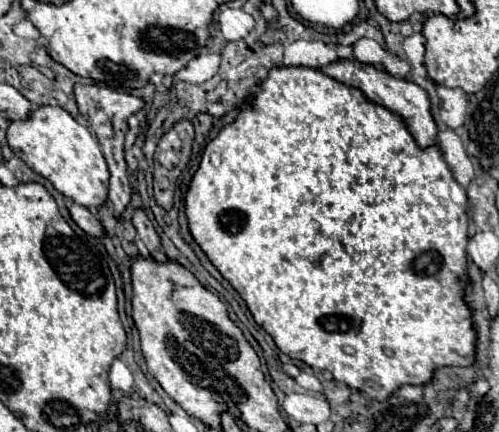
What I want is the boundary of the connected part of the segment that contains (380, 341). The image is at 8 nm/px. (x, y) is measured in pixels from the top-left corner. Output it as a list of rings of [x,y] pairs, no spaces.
[[[273,67],[267,81],[261,83],[261,91],[237,115],[235,123],[223,127],[205,147],[201,165],[185,197],[185,213],[193,239],[245,299],[255,321],[291,359],[303,361],[319,371],[329,371],[337,381],[343,381],[377,401],[385,401],[403,385],[431,383],[433,373],[439,367],[473,365],[477,333],[473,327],[473,311],[465,303],[465,283],[461,277],[467,271],[465,247],[469,243],[465,187],[455,181],[439,145],[421,149],[397,113],[371,103],[359,89],[339,83],[319,69]]]

